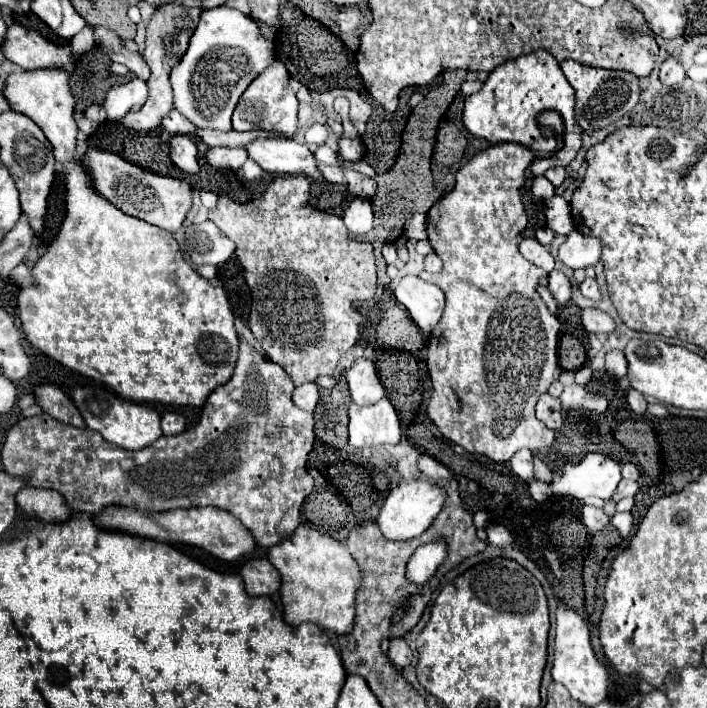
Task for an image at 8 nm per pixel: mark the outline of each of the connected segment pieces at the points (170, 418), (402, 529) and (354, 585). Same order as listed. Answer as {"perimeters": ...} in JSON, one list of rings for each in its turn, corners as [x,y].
{"perimeters":[[[[174,411],[162,415],[162,431],[164,431],[164,435],[176,435],[176,433],[184,431],[184,427],[186,427],[184,415],[174,413]]],[[[420,479],[402,481],[400,485],[396,485],[388,493],[376,523],[378,523],[384,539],[388,539],[388,541],[410,541],[410,539],[416,539],[432,525],[436,515],[442,511],[444,499],[446,499],[446,493],[440,487],[436,487],[436,485],[428,483],[428,481],[420,481]]],[[[300,525],[296,533],[290,539],[284,539],[276,547],[268,551],[270,563],[280,571],[282,575],[282,587],[280,587],[280,597],[282,597],[282,609],[284,609],[284,621],[288,625],[300,625],[300,623],[316,623],[326,631],[332,631],[336,635],[348,635],[352,633],[354,625],[354,615],[356,615],[356,593],[360,589],[362,573],[352,555],[344,545],[340,545],[336,539],[330,535],[322,535],[316,529]]]]}

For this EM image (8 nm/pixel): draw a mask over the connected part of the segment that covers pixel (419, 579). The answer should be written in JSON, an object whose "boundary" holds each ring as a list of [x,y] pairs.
{"boundary":[[[444,537],[420,545],[406,565],[406,579],[418,587],[424,587],[426,583],[432,581],[432,577],[436,577],[446,557],[448,557],[448,543],[444,541]]]}

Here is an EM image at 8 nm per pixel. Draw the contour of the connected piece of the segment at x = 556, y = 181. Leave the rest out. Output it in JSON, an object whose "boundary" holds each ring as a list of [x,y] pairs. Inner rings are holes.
{"boundary":[[[554,167],[554,169],[548,169],[546,171],[546,179],[554,185],[554,187],[560,187],[566,179],[566,173],[564,173],[564,167]]]}

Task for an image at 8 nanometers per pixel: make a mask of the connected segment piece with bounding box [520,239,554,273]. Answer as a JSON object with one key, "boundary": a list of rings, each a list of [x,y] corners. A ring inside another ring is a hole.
{"boundary":[[[524,239],[524,241],[520,243],[520,251],[522,251],[522,255],[524,255],[530,263],[534,263],[534,265],[540,267],[540,269],[544,269],[546,273],[550,273],[550,271],[554,269],[554,259],[552,259],[552,255],[550,255],[548,249],[542,247],[536,239]]]}

